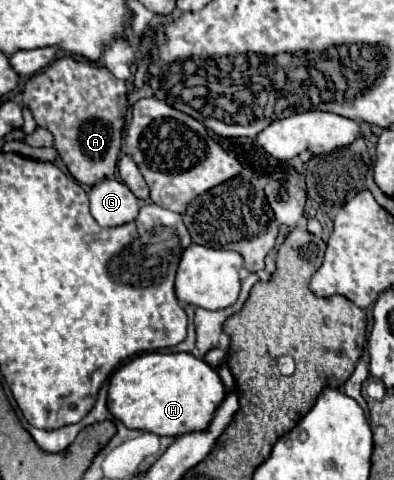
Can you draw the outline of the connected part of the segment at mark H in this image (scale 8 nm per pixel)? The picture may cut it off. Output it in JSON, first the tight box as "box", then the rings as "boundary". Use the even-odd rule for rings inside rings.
{"box":[107,352,225,438],"boundary":[[[149,352],[135,356],[111,376],[107,408],[127,428],[175,438],[209,426],[223,398],[225,386],[205,360],[185,352]]]}

